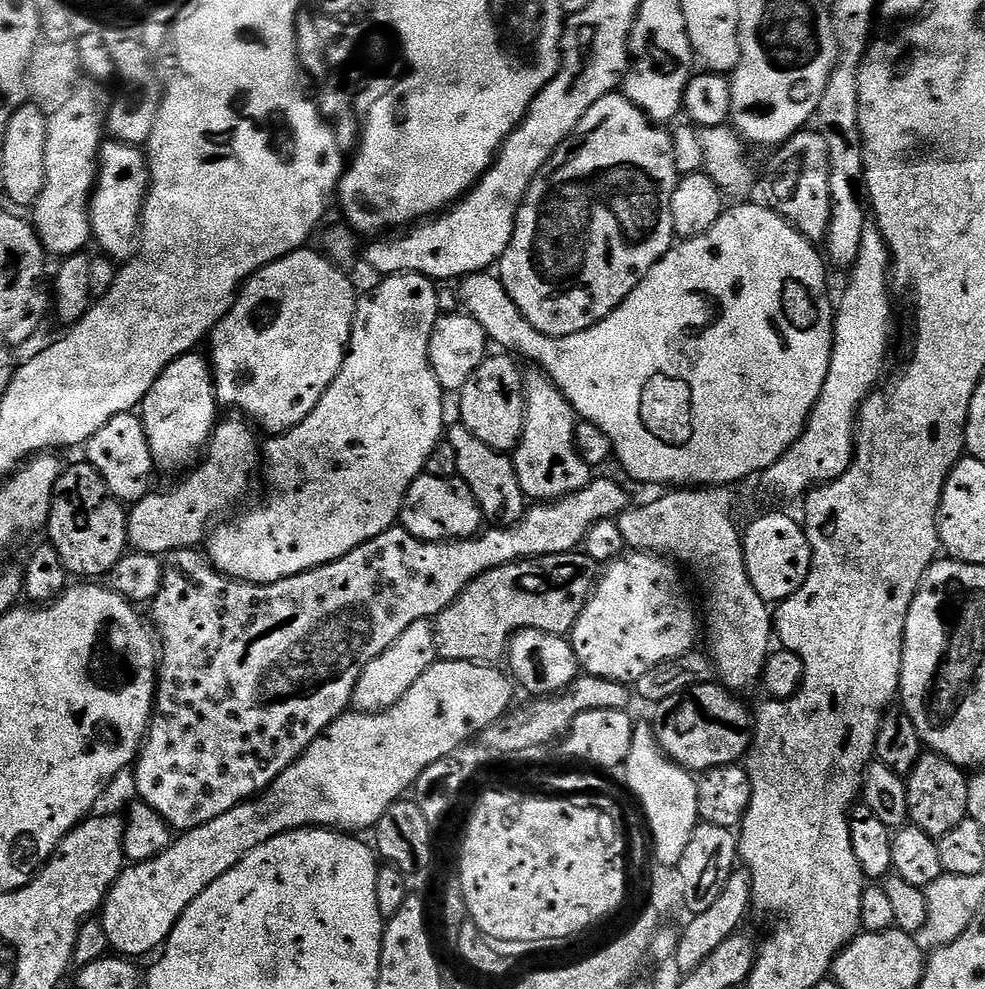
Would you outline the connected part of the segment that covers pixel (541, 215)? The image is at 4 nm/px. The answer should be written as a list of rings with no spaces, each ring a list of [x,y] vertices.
[[[613,94],[598,98],[586,114],[582,114],[581,125],[596,124],[584,137],[580,134],[573,134],[560,143],[554,150],[554,154],[540,168],[540,173],[533,178],[528,193],[524,195],[523,202],[516,215],[516,225],[514,234],[510,238],[510,246],[506,246],[504,255],[498,261],[498,275],[501,282],[506,286],[506,294],[518,306],[518,310],[538,330],[547,336],[569,336],[578,334],[606,318],[621,302],[629,296],[636,287],[640,285],[645,274],[656,265],[664,255],[672,249],[674,243],[674,233],[672,231],[672,219],[670,218],[670,198],[676,189],[678,173],[676,163],[672,158],[672,138],[667,131],[663,132],[663,127],[657,126],[653,121],[645,116],[644,111],[628,101],[628,97],[623,94]]]

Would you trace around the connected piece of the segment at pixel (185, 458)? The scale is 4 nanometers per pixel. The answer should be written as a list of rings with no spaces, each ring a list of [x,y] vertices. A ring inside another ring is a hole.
[[[190,351],[174,358],[162,374],[150,386],[138,409],[150,448],[153,465],[164,472],[180,472],[191,469],[201,459],[218,423],[216,391],[212,386],[212,373],[207,359]]]

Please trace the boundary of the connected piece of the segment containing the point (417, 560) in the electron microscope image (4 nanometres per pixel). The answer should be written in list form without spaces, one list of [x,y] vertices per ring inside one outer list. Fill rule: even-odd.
[[[594,478],[582,490],[562,496],[551,502],[536,502],[525,511],[517,524],[511,526],[492,526],[475,536],[462,540],[419,540],[414,538],[402,526],[388,528],[378,538],[370,538],[362,546],[350,550],[342,558],[329,564],[323,564],[290,578],[282,578],[273,584],[248,584],[245,580],[233,580],[224,576],[212,565],[207,555],[196,548],[179,548],[167,553],[163,557],[164,573],[162,586],[150,601],[152,608],[151,623],[154,625],[155,635],[158,637],[158,656],[162,663],[158,668],[158,679],[155,683],[155,699],[152,720],[148,723],[148,734],[140,746],[140,754],[136,757],[134,771],[136,771],[136,793],[139,799],[149,804],[168,823],[168,827],[183,834],[190,828],[197,828],[214,818],[218,814],[226,814],[234,810],[245,800],[251,800],[257,794],[263,793],[287,768],[314,743],[324,731],[333,724],[339,716],[349,711],[352,695],[356,689],[358,678],[362,674],[365,664],[369,664],[378,654],[382,654],[395,640],[400,637],[402,630],[419,620],[431,621],[446,606],[450,606],[460,597],[462,590],[470,586],[474,578],[483,572],[488,572],[498,566],[512,564],[515,560],[532,560],[536,556],[550,554],[566,554],[577,551],[583,545],[584,537],[598,522],[611,520],[621,516],[630,506],[626,493],[620,489],[616,480],[600,480]]]

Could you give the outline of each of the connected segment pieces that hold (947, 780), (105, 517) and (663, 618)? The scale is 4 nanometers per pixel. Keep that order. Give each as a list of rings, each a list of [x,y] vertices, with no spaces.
[[[935,754],[921,755],[920,761],[912,767],[911,772],[906,777],[908,787],[908,814],[911,823],[920,828],[927,836],[939,838],[944,836],[958,826],[968,816],[968,782],[969,777],[965,769],[959,768],[956,764],[951,764],[945,756]]]
[[[87,462],[61,471],[52,491],[52,509],[46,525],[47,539],[58,550],[64,567],[76,578],[104,578],[129,551],[128,512],[115,500],[98,470]]]
[[[632,550],[611,561],[605,568],[608,569],[599,573],[592,595],[578,614],[570,633],[570,643],[577,665],[587,675],[632,686],[642,678],[642,674],[646,674],[646,670],[654,670],[654,666],[670,658],[685,656],[693,651],[698,612],[696,620],[692,600],[687,590],[680,588],[681,569],[659,555]]]

